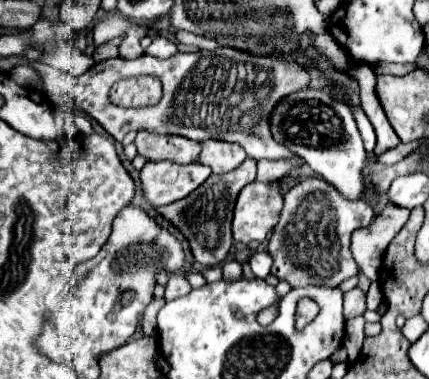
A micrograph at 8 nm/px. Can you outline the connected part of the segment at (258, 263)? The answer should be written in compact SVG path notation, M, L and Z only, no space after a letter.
M256 251L256 253L250 255L248 265L250 265L250 269L256 277L264 279L270 273L270 267L272 267L272 255L268 251Z

